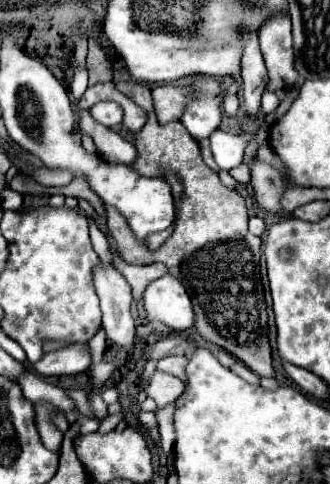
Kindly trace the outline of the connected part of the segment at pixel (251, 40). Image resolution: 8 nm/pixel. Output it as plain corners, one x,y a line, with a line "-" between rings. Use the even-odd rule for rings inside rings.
254,31
246,33
244,37
240,75
242,75
244,107
250,119
254,119
260,113
260,95
266,85
266,65
258,47
258,35

